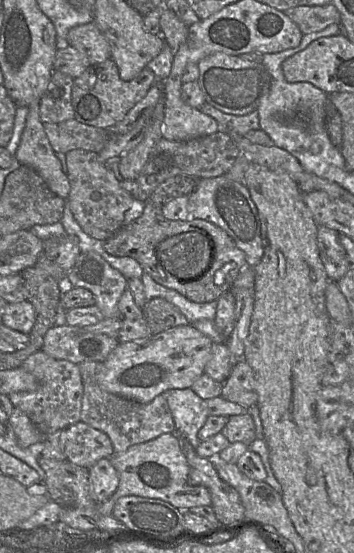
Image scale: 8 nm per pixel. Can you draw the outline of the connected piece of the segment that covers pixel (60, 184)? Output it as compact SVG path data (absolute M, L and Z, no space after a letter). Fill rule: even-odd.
M40 101L28 106L26 124L16 151L16 159L21 165L33 168L53 193L67 199L70 192L69 180L45 134L39 109Z

